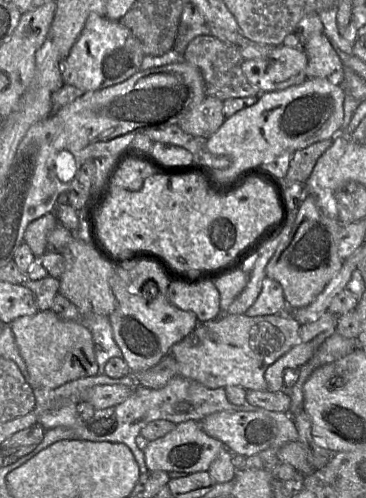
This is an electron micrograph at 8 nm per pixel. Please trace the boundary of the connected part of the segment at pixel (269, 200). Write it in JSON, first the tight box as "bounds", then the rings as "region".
{"bounds":[97,172,280,274],"region":[[[182,172],[173,175],[154,174],[145,179],[138,191],[114,186],[97,216],[97,227],[100,239],[113,253],[126,249],[150,249],[161,254],[173,270],[196,274],[228,262],[266,225],[276,221],[280,214],[275,189],[260,178],[252,177],[237,191],[219,196],[209,189],[202,176]]]}

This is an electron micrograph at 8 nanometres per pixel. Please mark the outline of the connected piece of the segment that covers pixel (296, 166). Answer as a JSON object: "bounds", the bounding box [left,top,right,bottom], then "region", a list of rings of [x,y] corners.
{"bounds":[285,139,333,183],"region":[[[333,139],[316,142],[304,149],[296,150],[290,161],[285,182],[305,183],[311,175],[319,157],[332,145]]]}

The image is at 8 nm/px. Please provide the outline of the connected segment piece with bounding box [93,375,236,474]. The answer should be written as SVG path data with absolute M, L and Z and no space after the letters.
M179 375L170 379L164 387L159 389L136 386L130 396L114 408L114 416L117 420L115 431L107 435L97 435L94 432L93 434L96 435L96 439L99 439L99 442L124 443L127 445L137 461L140 474L145 473L147 468L143 450L138 447L136 437L147 423L158 419L168 420L174 424L187 420L200 422L207 415L214 412L236 411L236 405L230 403L227 399L225 388L211 389L195 380Z

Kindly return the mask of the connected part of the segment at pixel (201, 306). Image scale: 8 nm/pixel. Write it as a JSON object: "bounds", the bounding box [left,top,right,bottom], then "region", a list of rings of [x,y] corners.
{"bounds":[167,281,221,323],"region":[[[207,281],[198,285],[169,283],[167,298],[176,307],[194,312],[199,323],[213,320],[221,315],[220,294],[215,282]]]}

